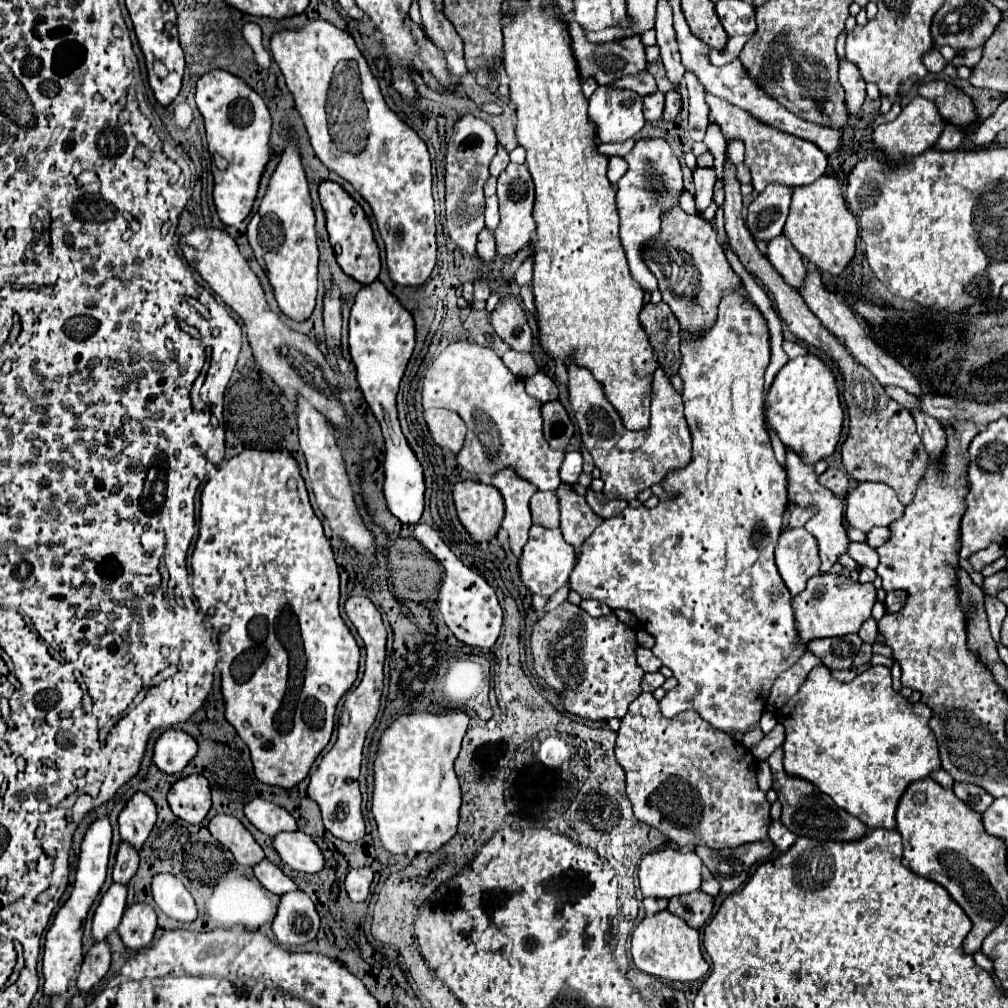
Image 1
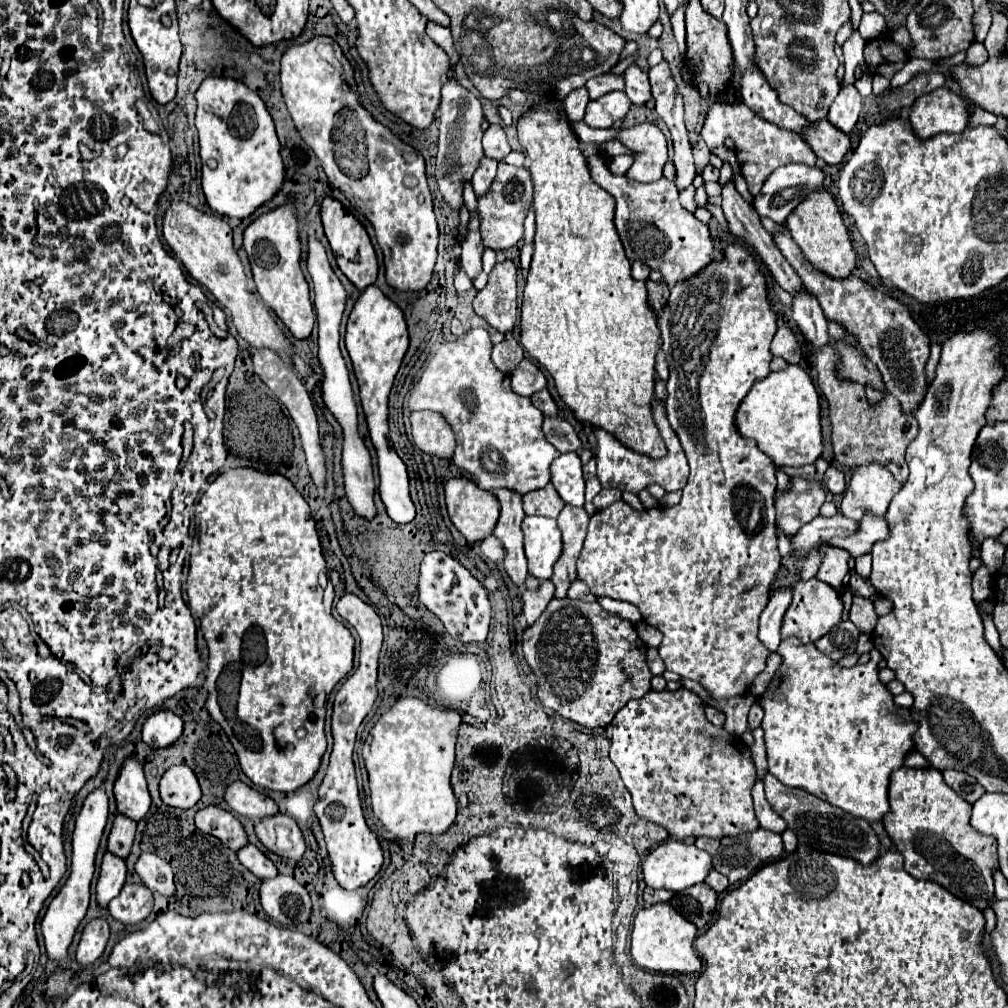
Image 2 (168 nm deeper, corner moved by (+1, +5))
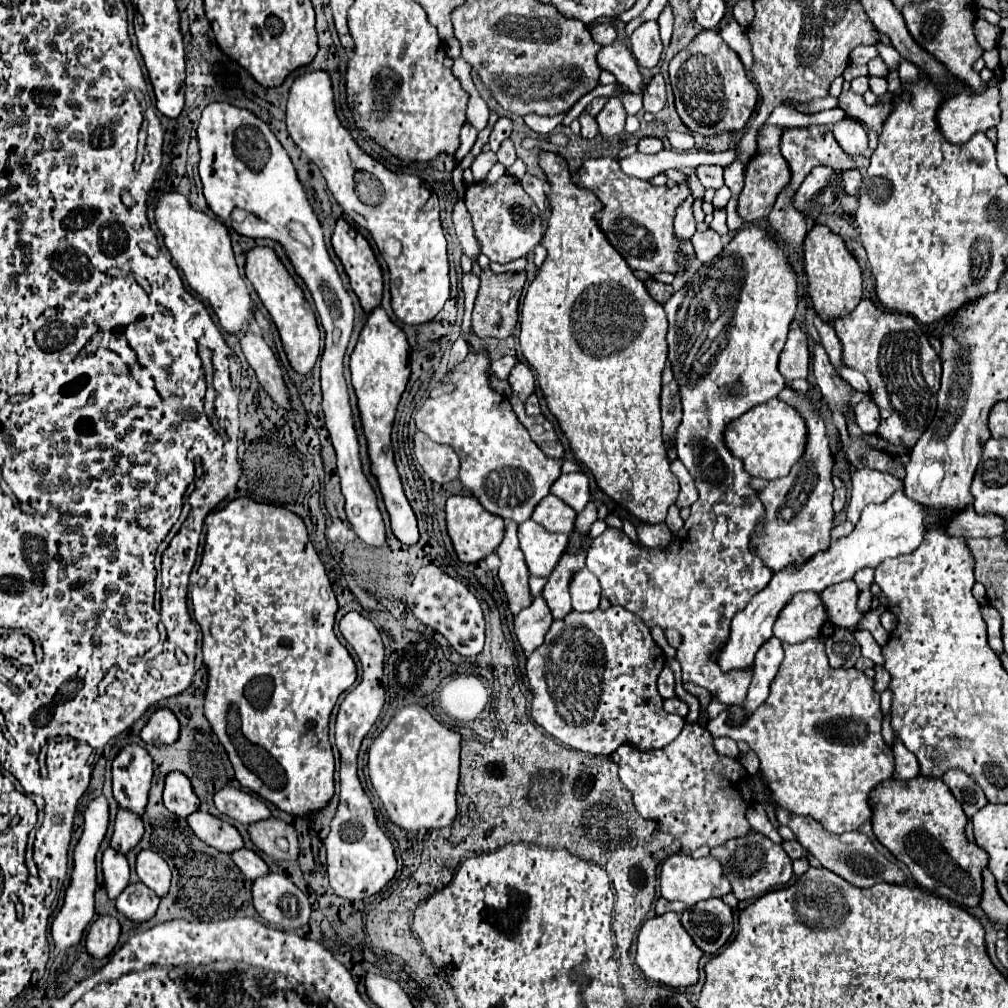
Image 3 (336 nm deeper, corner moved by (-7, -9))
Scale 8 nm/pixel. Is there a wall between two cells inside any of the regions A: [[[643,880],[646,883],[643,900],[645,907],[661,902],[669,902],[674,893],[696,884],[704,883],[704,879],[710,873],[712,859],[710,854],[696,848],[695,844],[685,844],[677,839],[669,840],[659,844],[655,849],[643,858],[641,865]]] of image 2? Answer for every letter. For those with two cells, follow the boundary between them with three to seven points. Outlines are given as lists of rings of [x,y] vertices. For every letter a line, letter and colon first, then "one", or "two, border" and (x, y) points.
A: two, border (646, 887), (665, 888), (673, 893)

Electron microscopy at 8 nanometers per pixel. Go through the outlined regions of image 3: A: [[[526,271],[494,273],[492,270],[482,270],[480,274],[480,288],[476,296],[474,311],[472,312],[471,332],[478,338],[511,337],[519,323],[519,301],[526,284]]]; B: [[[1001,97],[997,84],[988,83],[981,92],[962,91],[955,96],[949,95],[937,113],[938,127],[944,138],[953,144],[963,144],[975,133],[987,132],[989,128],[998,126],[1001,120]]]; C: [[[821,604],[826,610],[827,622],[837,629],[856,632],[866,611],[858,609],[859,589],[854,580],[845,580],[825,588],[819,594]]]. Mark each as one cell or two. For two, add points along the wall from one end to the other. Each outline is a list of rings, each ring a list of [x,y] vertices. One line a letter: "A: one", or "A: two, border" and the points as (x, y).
A: one
B: one
C: one

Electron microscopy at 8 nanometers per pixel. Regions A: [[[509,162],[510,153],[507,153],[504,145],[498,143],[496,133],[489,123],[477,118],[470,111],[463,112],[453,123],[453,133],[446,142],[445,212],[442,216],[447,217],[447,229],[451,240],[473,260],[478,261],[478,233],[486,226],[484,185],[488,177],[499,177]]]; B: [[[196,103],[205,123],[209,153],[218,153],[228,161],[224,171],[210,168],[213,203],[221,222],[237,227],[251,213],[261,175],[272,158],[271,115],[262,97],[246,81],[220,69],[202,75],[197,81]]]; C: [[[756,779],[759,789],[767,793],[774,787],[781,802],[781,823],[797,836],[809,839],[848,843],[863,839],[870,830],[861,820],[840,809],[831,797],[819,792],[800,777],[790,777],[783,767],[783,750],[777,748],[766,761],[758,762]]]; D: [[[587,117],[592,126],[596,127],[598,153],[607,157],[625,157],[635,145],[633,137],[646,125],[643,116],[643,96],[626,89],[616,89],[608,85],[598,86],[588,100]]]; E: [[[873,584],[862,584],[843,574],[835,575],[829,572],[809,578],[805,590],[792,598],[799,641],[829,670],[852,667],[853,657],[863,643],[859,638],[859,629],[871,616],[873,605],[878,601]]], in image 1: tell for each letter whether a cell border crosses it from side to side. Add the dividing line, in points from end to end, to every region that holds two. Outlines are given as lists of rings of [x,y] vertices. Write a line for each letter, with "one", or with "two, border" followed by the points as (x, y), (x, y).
A: two, border (497, 142), (495, 152), (489, 163), (490, 175)
B: one
C: two, border (766, 759), (771, 771), (773, 786)
D: two, border (632, 138), (629, 137), (620, 141), (600, 141), (598, 143)
E: two, border (857, 634), (850, 633), (842, 636), (813, 639), (806, 646)

